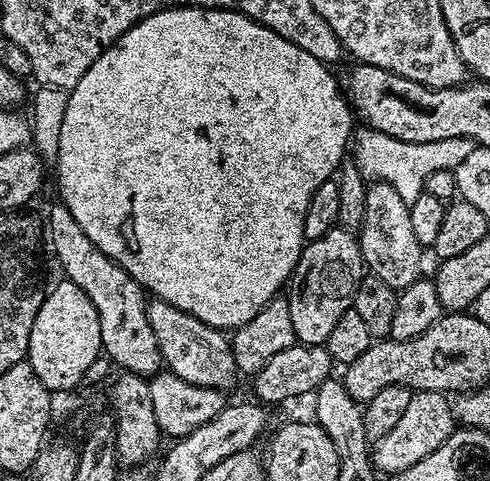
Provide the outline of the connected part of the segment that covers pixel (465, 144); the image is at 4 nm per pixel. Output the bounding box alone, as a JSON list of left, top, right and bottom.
[354,130,474,204]

